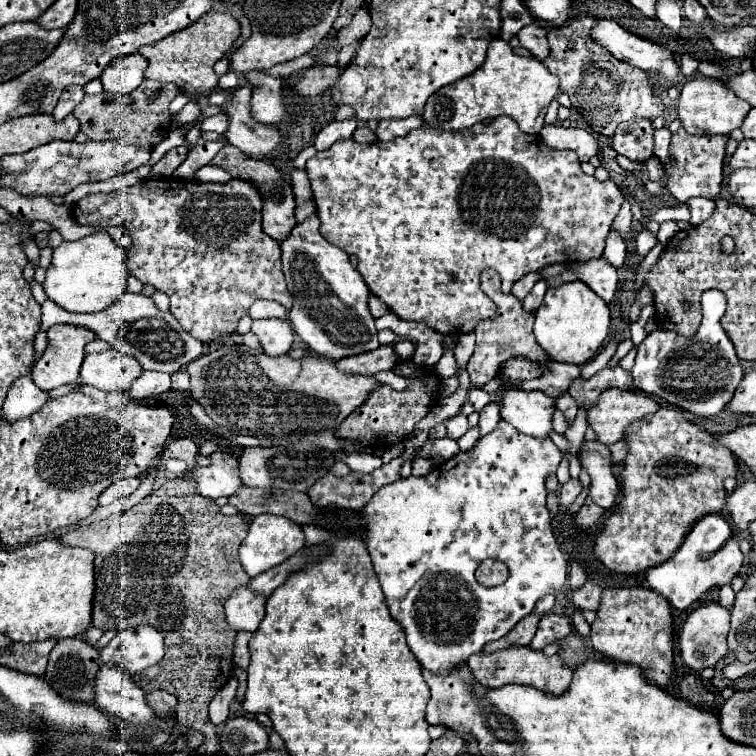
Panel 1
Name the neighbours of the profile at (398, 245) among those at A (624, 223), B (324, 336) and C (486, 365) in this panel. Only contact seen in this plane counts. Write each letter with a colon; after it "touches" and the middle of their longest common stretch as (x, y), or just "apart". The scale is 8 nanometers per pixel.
A: touches (616, 214)
B: touches (326, 239)
C: touches (488, 295)

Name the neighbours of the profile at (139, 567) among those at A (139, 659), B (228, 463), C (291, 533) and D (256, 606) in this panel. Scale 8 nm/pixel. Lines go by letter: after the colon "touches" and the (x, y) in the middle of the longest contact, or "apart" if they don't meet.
A: touches (158, 632)
B: touches (197, 490)
C: touches (238, 549)
D: touches (224, 609)

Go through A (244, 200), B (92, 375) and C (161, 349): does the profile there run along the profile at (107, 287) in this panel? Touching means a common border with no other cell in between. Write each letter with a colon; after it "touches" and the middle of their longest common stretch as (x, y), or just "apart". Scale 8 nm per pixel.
A: touches (127, 264)
B: apart
C: touches (83, 312)

